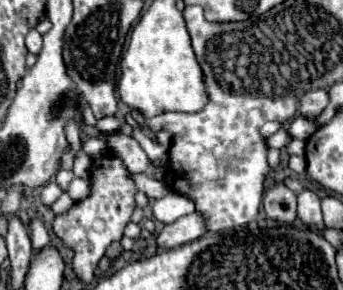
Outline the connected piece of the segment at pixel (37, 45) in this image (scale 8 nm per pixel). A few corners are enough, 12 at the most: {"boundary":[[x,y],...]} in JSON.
{"boundary":[[32,28],[26,36],[26,48],[32,54],[42,50],[42,36]]}

